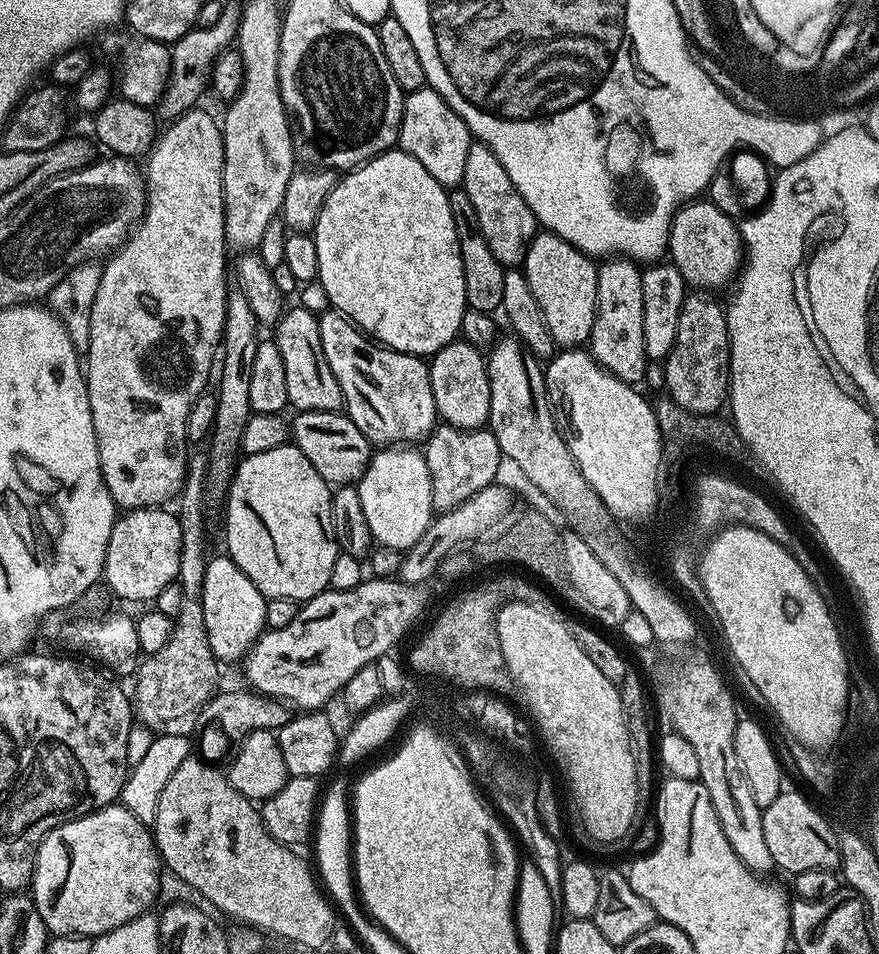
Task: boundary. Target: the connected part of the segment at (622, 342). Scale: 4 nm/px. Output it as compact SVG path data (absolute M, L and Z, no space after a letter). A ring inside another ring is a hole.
M621 254L610 256L599 261L596 273L598 274L598 298L596 299L596 317L592 333L587 342L596 363L601 364L606 371L614 373L618 379L625 380L633 386L639 385L644 371L650 367L650 361L644 349L642 338L642 268L637 261Z

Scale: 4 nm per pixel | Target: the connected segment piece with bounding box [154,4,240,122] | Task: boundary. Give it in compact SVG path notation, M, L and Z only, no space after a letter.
M223 5L222 15L212 26L196 26L184 37L171 45L167 83L158 101L154 105L154 116L157 121L171 122L182 114L193 111L200 100L211 75L212 66L217 57L235 41L237 26L240 24L240 11L237 5Z

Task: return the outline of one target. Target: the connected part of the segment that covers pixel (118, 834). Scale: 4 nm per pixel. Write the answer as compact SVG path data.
M120 802L108 804L94 812L66 820L51 828L39 848L32 866L30 895L38 914L52 936L87 936L106 934L147 909L160 876L162 861L156 851L156 841L149 825L143 824Z

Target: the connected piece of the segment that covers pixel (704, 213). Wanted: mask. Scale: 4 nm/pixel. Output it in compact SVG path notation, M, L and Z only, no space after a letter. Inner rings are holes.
M704 198L688 202L677 209L672 219L667 255L682 274L685 285L696 290L717 290L716 288L722 287L728 279L731 281L737 275L742 264L742 241L737 221L735 219L732 221L718 205L707 204Z

